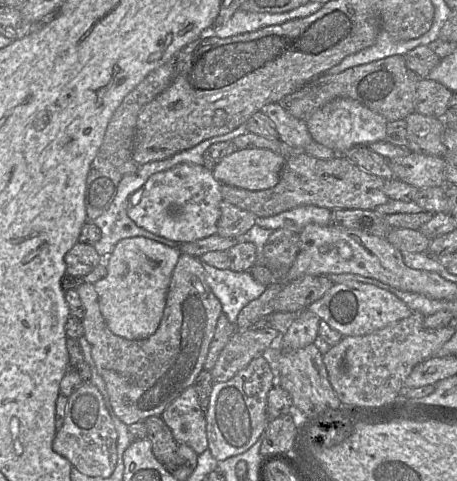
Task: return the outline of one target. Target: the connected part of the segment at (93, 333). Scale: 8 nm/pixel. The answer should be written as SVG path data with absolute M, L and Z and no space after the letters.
M180 254L171 276L159 327L154 334L145 339L128 340L110 331L100 311L98 295L93 284L82 282L76 291L84 306L84 316L81 319L84 328L83 336L91 346L92 358L105 383L115 415L127 426L144 421L150 416L160 416L174 399L193 385L196 377L204 369L217 320L222 313L220 301L205 280L205 271L200 259L188 254Z

